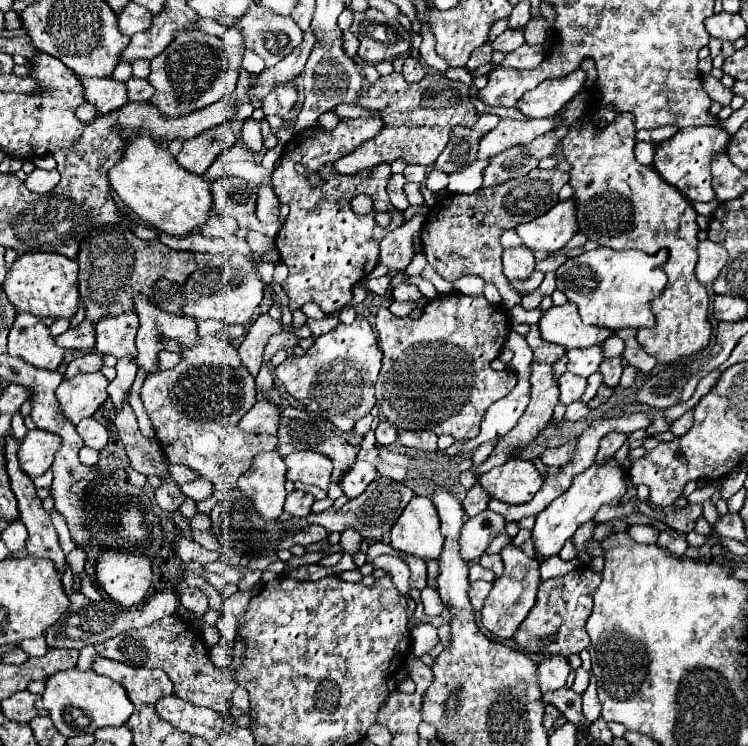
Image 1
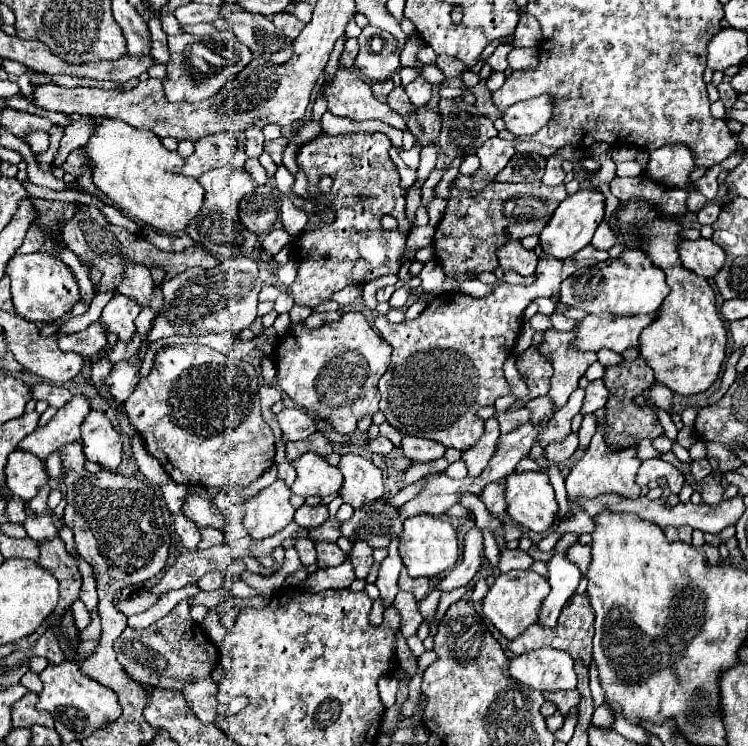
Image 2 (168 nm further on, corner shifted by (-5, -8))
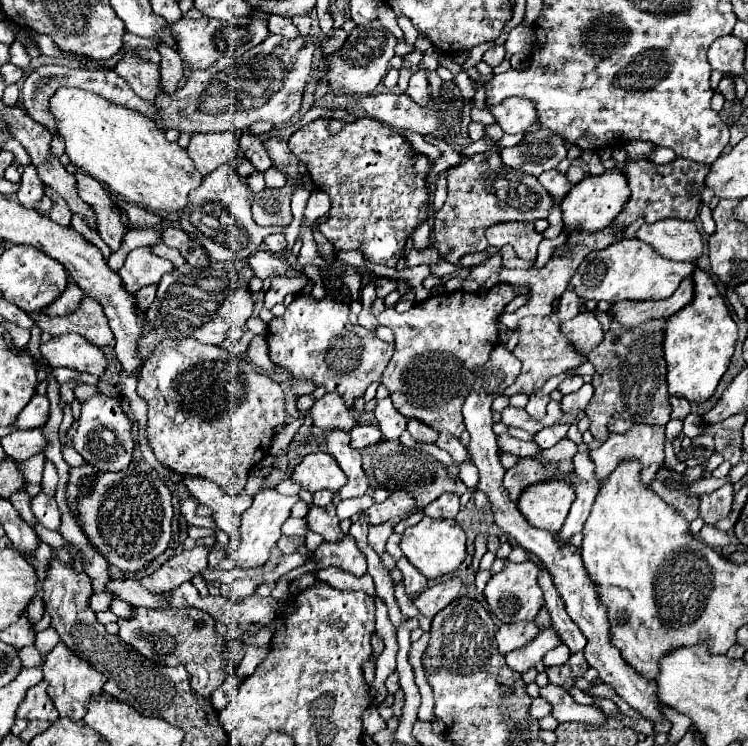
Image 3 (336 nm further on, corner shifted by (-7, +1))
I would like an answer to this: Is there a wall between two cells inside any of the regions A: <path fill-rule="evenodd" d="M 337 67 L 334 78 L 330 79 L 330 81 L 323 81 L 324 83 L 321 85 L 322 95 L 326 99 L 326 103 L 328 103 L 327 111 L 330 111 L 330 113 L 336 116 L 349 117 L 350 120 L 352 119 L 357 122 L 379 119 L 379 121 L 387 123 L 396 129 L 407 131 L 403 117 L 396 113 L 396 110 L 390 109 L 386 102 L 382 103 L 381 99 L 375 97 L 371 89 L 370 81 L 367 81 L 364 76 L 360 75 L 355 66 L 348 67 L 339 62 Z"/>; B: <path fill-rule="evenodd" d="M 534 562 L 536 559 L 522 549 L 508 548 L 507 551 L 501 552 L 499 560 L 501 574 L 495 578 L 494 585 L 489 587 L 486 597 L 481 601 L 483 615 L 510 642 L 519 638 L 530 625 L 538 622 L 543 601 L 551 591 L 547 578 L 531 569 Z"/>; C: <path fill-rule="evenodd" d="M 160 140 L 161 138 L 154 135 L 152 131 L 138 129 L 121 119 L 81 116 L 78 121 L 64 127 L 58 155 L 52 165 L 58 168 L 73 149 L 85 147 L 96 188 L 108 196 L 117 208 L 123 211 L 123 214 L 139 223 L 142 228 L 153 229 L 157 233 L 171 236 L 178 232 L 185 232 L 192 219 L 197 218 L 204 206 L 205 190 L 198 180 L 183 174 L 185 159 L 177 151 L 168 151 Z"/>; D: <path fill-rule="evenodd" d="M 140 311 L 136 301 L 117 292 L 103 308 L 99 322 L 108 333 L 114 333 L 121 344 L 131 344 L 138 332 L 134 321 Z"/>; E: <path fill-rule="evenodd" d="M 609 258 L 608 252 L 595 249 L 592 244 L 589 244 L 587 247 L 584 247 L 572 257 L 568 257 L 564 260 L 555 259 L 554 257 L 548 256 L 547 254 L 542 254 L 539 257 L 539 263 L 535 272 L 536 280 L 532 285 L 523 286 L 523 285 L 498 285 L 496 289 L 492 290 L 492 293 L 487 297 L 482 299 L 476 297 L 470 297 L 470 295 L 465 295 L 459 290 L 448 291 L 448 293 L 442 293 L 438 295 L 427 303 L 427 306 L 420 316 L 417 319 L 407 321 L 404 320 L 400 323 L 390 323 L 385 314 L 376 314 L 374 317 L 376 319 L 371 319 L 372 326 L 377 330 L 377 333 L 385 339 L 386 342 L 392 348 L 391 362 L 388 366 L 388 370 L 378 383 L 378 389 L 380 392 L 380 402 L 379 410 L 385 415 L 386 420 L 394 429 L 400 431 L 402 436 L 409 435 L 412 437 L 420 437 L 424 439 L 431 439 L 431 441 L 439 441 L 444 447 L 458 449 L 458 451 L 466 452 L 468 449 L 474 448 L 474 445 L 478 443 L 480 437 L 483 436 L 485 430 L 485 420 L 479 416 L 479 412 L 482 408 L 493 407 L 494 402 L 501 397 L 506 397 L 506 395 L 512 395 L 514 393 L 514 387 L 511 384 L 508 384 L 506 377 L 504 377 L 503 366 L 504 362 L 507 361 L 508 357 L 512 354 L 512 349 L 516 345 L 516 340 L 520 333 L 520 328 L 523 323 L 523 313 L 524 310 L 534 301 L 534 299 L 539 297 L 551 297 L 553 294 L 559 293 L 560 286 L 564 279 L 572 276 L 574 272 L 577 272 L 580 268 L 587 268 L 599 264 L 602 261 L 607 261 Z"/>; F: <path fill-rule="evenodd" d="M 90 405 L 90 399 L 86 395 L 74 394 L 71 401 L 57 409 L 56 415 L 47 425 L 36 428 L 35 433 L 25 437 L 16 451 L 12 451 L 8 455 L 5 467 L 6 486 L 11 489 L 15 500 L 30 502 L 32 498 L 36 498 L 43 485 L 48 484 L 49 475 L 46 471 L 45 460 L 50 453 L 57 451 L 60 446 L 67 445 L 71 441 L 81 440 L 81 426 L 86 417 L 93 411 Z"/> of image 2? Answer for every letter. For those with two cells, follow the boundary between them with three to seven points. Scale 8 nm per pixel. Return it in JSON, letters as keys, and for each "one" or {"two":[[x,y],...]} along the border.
{"A":"one","B":{"two":[[530,568],[509,569],[501,574]]},"C":{"two":[[100,119],[92,133],[85,146]]},"D":"one","E":"one","F":{"two":[[17,448],[33,452],[44,460]]}}

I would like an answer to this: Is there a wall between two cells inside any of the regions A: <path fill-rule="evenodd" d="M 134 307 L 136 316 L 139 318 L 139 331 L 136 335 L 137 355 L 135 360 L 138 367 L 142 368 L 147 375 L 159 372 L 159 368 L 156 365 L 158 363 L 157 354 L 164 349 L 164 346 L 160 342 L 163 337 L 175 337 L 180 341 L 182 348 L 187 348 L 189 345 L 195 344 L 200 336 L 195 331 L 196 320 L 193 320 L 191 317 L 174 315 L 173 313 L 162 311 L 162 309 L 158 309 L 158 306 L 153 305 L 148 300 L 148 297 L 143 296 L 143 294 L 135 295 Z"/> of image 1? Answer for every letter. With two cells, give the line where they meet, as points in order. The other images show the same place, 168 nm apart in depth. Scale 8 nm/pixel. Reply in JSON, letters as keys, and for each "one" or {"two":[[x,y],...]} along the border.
{"A":"one"}

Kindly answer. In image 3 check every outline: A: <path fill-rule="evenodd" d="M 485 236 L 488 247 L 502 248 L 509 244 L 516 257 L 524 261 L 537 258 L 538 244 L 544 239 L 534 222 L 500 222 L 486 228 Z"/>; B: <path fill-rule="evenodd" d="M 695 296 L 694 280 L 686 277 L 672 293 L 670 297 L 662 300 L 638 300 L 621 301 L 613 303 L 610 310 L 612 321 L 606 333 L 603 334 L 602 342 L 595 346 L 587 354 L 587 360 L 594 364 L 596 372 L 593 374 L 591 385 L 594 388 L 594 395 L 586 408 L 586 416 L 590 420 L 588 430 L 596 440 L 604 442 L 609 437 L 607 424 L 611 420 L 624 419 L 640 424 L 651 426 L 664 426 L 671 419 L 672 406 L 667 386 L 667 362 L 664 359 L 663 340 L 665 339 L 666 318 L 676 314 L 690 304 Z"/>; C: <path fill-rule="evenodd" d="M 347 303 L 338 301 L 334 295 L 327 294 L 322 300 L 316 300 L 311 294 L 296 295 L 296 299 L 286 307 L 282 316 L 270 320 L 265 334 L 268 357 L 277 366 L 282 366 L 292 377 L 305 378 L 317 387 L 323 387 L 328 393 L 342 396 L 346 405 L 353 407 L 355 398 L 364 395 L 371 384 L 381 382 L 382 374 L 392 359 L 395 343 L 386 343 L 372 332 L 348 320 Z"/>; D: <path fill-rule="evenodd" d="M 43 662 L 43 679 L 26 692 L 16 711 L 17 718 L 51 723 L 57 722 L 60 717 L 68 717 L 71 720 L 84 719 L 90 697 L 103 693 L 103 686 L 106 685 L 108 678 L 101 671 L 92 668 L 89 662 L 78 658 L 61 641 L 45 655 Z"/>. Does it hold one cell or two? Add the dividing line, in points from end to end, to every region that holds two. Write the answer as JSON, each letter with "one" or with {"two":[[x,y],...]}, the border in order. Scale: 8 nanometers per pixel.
{"A":"one","B":{"two":[[612,319],[627,326],[636,325],[649,319],[665,319]]},"C":"one","D":{"two":[[43,679],[47,684],[47,695],[61,716]]}}

